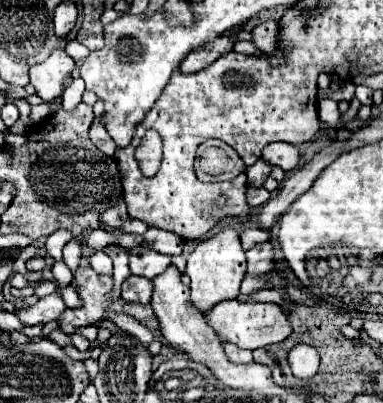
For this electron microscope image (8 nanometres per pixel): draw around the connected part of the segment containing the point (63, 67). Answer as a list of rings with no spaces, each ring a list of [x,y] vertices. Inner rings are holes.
[[[54,50],[44,62],[32,66],[30,84],[42,100],[52,100],[62,94],[64,76],[74,68],[74,60],[64,50]]]

